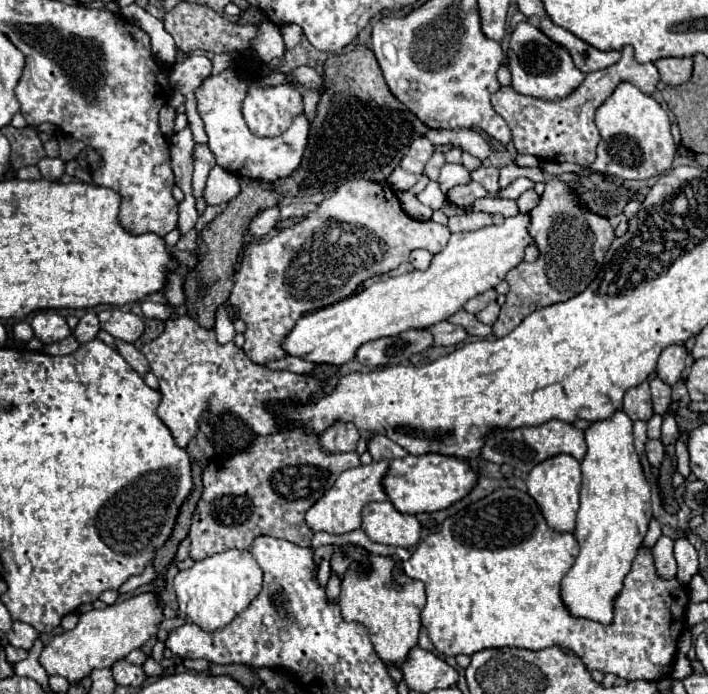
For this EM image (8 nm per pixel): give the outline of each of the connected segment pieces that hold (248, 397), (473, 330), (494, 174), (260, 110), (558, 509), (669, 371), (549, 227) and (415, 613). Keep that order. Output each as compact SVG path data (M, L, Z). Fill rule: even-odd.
M187 315L175 321L169 319L165 323L165 331L155 341L145 343L141 351L159 379L161 403L157 407L157 417L171 431L177 447L187 447L193 439L205 407L211 409L211 413L231 411L239 415L257 435L271 435L277 431L279 423L275 415L271 415L269 405L307 401L311 393L319 389L319 381L313 377L289 371L271 371L249 361L243 349L235 347L235 343L219 345L213 331L201 329Z
M463 309L457 311L455 315L451 315L447 321L453 323L453 325L463 327L469 335L477 335L477 337L489 337L489 335L491 335L491 327L489 327L489 325L477 321L475 315L471 315L471 313L463 311Z
M479 167L477 171L471 173L473 181L481 183L491 195L495 195L499 191L499 167Z
M291 85L279 87L251 87L245 103L243 117L249 129L259 137L277 137L303 111L303 97Z
M557 455L535 465L527 477L529 495L539 505L547 525L557 533L571 533L575 529L575 517L579 511L581 493L581 465L571 455Z
M669 345L657 361L657 373L659 379L665 381L667 385L675 385L685 369L685 359L687 359L687 349L685 345Z
M557 179L547 183L539 205L529 215L531 215L529 233L533 235L541 255L535 263L523 261L519 263L519 267L507 273L505 281L509 283L511 289L507 293L505 305L501 307L499 319L493 323L495 337L505 337L507 333L511 333L533 311L553 303L567 301L585 291L587 285L595 279L599 267L605 261L605 253L615 239L609 221L599 219L599 215L583 211L583 207L575 203L575 195L571 195L571 189Z
M371 555L371 563L375 563L375 571L371 575L345 575L341 581L341 595L339 595L339 607L345 621L357 621L365 625L371 643L379 655L379 659L385 665L401 667L409 659L409 651L417 647L419 631L421 631L421 611L425 607L425 587L421 581L411 581L401 577L399 583L403 585L401 591L393 589L391 577L393 577L393 565L395 559L391 557L379 557Z

